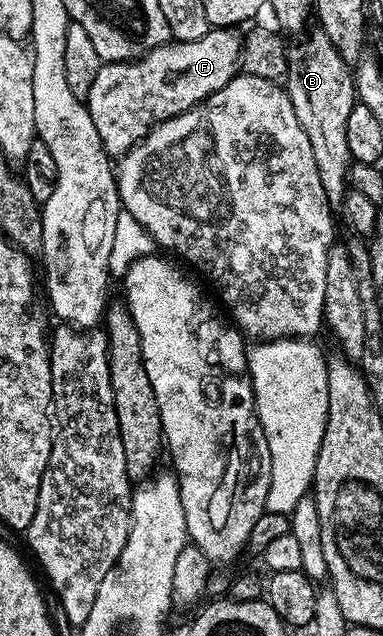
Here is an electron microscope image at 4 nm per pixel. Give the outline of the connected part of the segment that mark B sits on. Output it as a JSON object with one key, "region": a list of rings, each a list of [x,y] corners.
{"region":[[[317,26],[305,33],[299,44],[291,43],[286,50],[288,70],[284,87],[292,102],[292,110],[296,110],[296,119],[304,126],[304,134],[308,134],[308,143],[312,146],[312,154],[316,157],[316,170],[320,170],[320,183],[324,185],[324,194],[332,206],[341,205],[348,191],[350,178],[350,151],[348,150],[348,114],[352,114],[356,103],[354,72],[351,65],[346,64],[340,54],[336,54],[336,46],[332,46],[328,34]]]}

